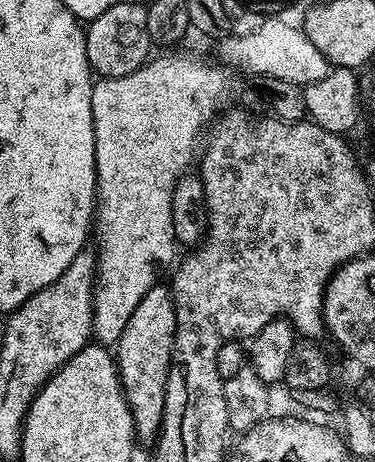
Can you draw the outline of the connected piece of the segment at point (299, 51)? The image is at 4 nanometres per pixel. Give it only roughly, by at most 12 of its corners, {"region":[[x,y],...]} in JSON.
{"region":[[278,17],[218,49],[238,69],[303,87],[330,61]]}

